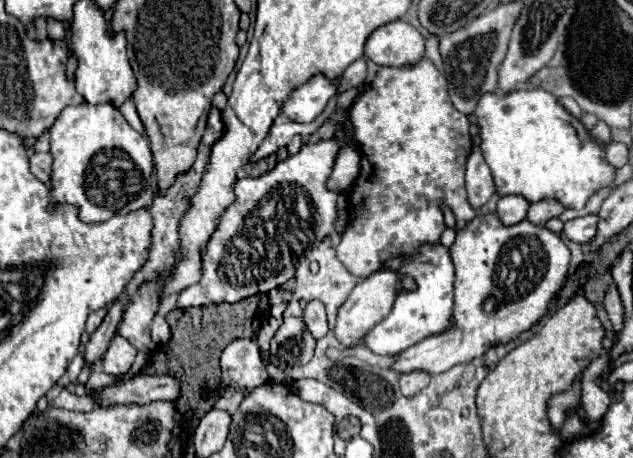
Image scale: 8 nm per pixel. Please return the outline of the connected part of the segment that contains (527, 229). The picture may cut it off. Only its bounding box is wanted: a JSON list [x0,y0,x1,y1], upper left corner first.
[392,214,570,374]

